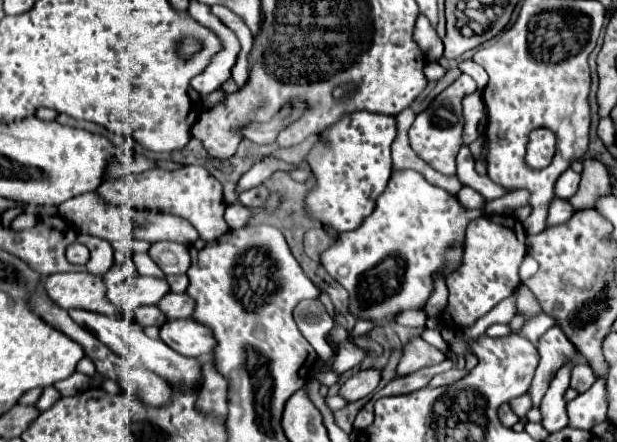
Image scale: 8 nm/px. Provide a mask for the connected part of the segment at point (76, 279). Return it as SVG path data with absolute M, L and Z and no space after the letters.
M55 273L43 279L47 295L63 309L79 307L103 315L121 315L121 309L109 303L103 277L91 273Z

